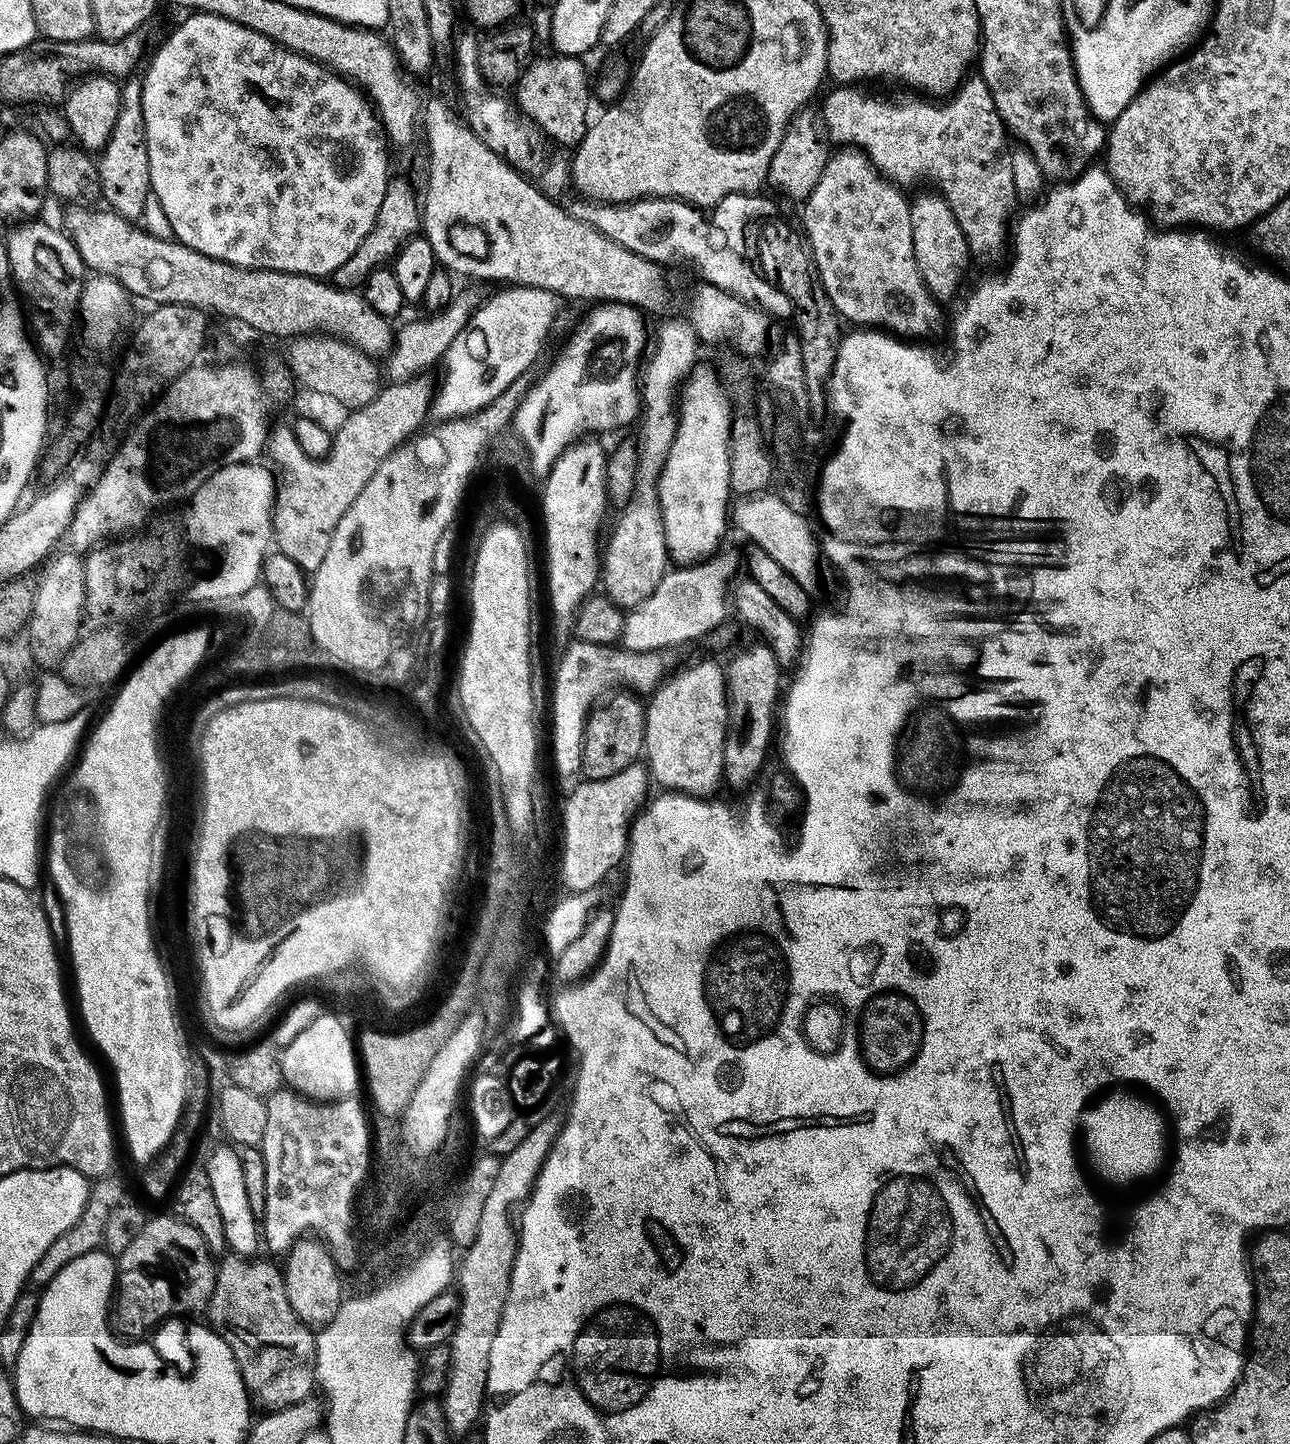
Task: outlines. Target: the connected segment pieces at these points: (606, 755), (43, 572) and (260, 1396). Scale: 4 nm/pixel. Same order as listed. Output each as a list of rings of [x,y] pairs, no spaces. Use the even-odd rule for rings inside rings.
[[[615,690],[601,697],[592,707],[585,723],[581,766],[587,779],[601,780],[618,774],[627,764],[641,759],[646,734],[646,704],[628,690]]]
[[[61,550],[53,551],[38,568],[38,574],[40,574],[40,577],[37,578],[36,584],[34,583],[34,587],[32,588],[32,605],[30,606],[30,614],[28,615],[26,623],[26,629],[30,636],[30,650],[32,651],[33,661],[35,661],[37,665],[41,664],[41,666],[44,667],[44,670],[55,669],[59,664],[61,664],[61,662],[63,662],[68,651],[76,645],[76,641],[81,637],[82,627],[80,628],[80,619],[85,619],[86,616],[84,611],[84,583],[86,582],[86,574],[84,573],[84,556],[76,550],[67,550],[68,552],[60,551]]]
[[[235,1254],[224,1258],[216,1270],[207,1323],[230,1346],[251,1403],[275,1410],[309,1399],[317,1387],[316,1332],[294,1314],[294,1306],[286,1298],[283,1271],[261,1258]]]

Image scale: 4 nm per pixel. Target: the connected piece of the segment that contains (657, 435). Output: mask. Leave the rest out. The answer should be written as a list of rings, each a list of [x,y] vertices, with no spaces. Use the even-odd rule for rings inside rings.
[[[687,319],[668,320],[657,332],[655,329],[654,343],[642,368],[644,425],[640,428],[640,444],[638,443],[636,486],[630,499],[623,505],[624,513],[617,520],[612,537],[608,540],[608,549],[605,547],[602,552],[603,591],[624,610],[631,610],[636,604],[650,598],[654,588],[670,568],[668,547],[664,541],[664,516],[660,512],[658,481],[676,437],[678,397],[681,395],[682,385],[691,377],[692,369],[698,363],[696,344],[698,345],[696,331]]]

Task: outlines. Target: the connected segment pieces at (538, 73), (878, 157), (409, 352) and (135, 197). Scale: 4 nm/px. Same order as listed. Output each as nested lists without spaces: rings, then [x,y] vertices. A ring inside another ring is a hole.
[[[551,55],[545,60],[533,59],[525,67],[514,89],[514,103],[529,120],[533,120],[540,127],[540,131],[553,145],[576,146],[584,139],[590,127],[590,115],[588,116],[590,84],[588,88],[585,61],[578,56]]]
[[[979,74],[969,75],[955,92],[951,93],[947,98],[940,99],[925,98],[920,94],[904,94],[908,96],[900,96],[897,100],[891,100],[888,96],[875,96],[872,92],[863,92],[863,87],[860,86],[836,86],[833,87],[833,89],[833,92],[824,100],[824,108],[822,107],[824,130],[827,139],[831,141],[833,145],[851,146],[853,149],[863,152],[864,155],[870,158],[873,166],[876,167],[885,178],[897,186],[916,184],[919,180],[929,180],[929,182],[932,183],[929,185],[935,186],[940,195],[946,198],[950,210],[954,210],[954,218],[958,218],[958,226],[962,226],[962,234],[968,243],[968,251],[975,259],[977,256],[980,260],[996,260],[1003,252],[1005,255],[1006,245],[1010,240],[1010,221],[1017,211],[1016,203],[1018,203],[1014,184],[1014,173],[1011,170],[1012,148],[1010,147],[1010,143],[1008,144],[1008,140],[1010,141],[1010,133],[1008,129],[1005,128],[1002,118],[998,114],[998,106],[994,106],[994,98],[990,98],[990,86],[986,86],[986,82]]]
[[[457,291],[453,295],[451,302],[446,305],[442,311],[424,314],[421,320],[412,320],[409,324],[399,325],[398,331],[395,333],[392,341],[392,351],[387,353],[388,368],[386,364],[386,376],[389,381],[408,380],[412,376],[419,376],[428,370],[431,364],[436,365],[443,361],[444,355],[450,350],[450,346],[454,342],[454,338],[458,338],[458,334],[462,334],[462,330],[466,330],[466,326],[472,321],[472,315],[482,303],[482,296],[476,292],[460,292]]]
[[[133,74],[120,84],[120,105],[114,130],[99,153],[96,169],[100,175],[100,191],[105,196],[107,207],[113,212],[133,222],[139,221],[144,214],[146,194],[152,191],[150,182],[150,150],[146,150],[146,114],[142,114],[143,79]]]

